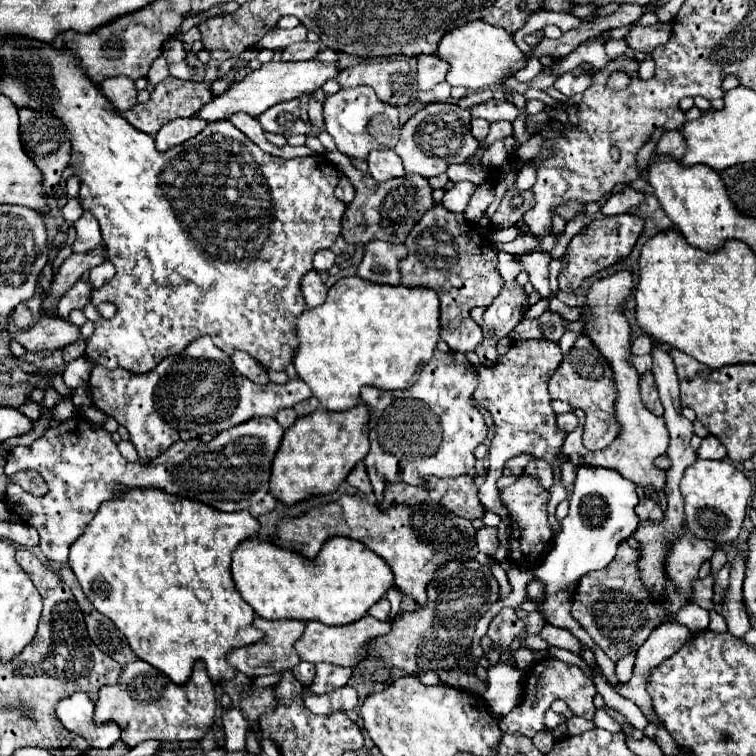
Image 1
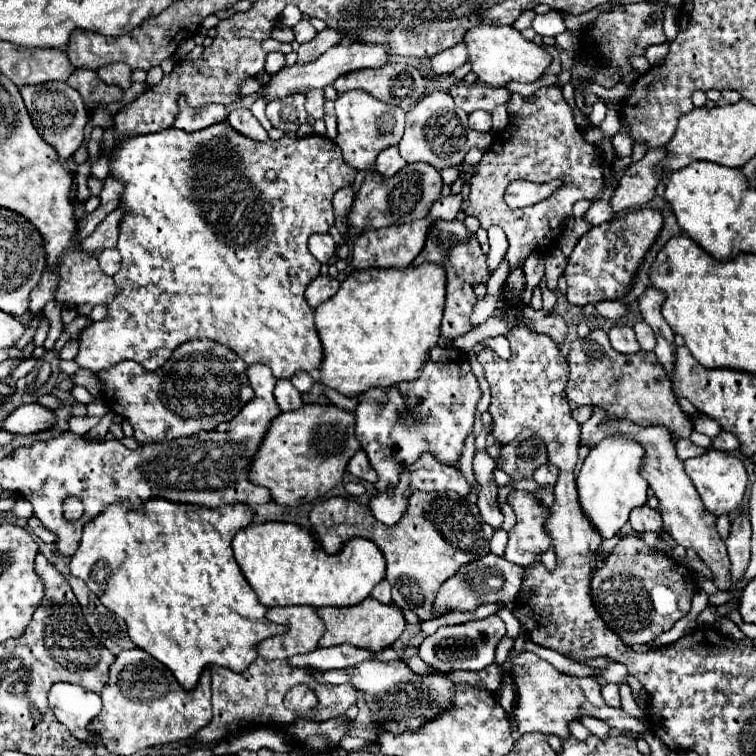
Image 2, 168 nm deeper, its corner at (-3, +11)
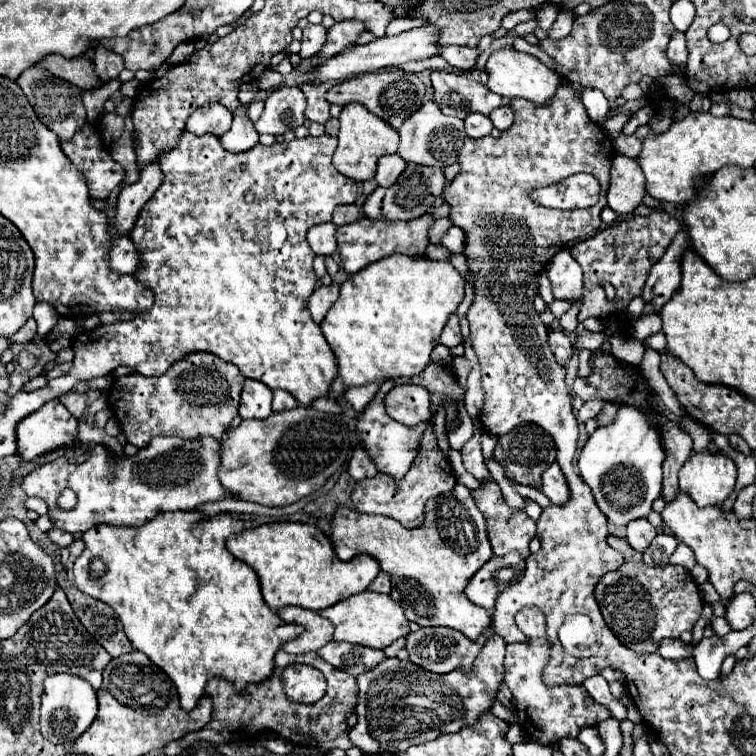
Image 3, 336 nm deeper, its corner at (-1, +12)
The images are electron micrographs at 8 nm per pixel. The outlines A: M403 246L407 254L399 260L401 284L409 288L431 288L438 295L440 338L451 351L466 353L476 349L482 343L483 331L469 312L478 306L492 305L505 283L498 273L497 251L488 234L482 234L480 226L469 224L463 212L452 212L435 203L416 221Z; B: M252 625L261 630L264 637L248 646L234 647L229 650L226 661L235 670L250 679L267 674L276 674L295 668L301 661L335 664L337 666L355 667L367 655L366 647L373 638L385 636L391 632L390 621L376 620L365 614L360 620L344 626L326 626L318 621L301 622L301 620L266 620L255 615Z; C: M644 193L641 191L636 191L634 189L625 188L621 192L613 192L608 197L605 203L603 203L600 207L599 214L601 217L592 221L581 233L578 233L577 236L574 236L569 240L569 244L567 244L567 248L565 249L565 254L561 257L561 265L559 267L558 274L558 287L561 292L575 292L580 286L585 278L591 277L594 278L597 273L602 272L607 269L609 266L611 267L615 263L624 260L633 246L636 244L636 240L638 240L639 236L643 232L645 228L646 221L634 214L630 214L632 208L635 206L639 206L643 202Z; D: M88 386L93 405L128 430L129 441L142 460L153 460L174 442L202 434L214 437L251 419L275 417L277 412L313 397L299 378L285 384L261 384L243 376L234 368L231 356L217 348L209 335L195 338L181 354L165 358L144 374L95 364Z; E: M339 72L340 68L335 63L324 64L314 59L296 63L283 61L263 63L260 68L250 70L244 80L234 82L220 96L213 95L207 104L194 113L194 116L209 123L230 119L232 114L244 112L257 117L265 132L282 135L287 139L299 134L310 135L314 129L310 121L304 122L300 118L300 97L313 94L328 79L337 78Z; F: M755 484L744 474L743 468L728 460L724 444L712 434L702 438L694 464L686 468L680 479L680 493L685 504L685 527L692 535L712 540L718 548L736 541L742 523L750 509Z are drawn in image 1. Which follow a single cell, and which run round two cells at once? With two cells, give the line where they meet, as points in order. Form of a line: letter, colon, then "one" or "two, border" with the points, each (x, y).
A: one
B: two, border (306, 623), (301, 635), (293, 644), (297, 656), (301, 660)
C: two, border (628, 213), (614, 215), (601, 216)
D: one
E: two, border (299, 97), (296, 96), (275, 103), (257, 117)
F: two, border (697, 459), (712, 459), (727, 459)

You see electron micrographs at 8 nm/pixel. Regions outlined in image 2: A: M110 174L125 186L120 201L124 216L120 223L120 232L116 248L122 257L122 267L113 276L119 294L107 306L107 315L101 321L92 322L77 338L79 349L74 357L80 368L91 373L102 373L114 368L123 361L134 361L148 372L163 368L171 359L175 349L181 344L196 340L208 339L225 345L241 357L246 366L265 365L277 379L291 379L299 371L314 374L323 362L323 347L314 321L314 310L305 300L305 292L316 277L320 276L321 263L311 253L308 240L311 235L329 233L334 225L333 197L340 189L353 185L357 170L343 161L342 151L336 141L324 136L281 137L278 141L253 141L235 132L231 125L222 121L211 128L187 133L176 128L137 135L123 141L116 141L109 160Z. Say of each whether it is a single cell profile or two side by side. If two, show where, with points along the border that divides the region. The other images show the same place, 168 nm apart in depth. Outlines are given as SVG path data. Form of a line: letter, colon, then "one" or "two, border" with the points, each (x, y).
A: one

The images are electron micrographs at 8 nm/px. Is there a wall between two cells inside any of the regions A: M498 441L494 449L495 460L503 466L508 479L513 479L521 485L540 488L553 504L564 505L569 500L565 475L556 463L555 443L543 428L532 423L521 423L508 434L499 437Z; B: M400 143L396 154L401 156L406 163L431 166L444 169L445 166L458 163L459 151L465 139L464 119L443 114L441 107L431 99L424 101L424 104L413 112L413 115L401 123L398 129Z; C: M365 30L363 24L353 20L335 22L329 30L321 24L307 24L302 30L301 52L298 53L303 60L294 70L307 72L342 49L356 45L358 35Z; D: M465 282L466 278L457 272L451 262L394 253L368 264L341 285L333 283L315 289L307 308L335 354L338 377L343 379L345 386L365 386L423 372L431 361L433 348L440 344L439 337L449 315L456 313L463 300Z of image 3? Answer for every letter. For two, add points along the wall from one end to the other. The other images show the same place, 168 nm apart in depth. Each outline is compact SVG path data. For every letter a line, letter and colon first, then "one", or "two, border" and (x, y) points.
A: two, border (555, 462), (553, 461), (541, 473), (540, 488)
B: one
C: two, border (328, 30), (325, 42), (320, 50), (309, 58), (303, 59)
D: two, border (340, 285), (338, 296), (328, 308), (320, 321), (320, 325)

